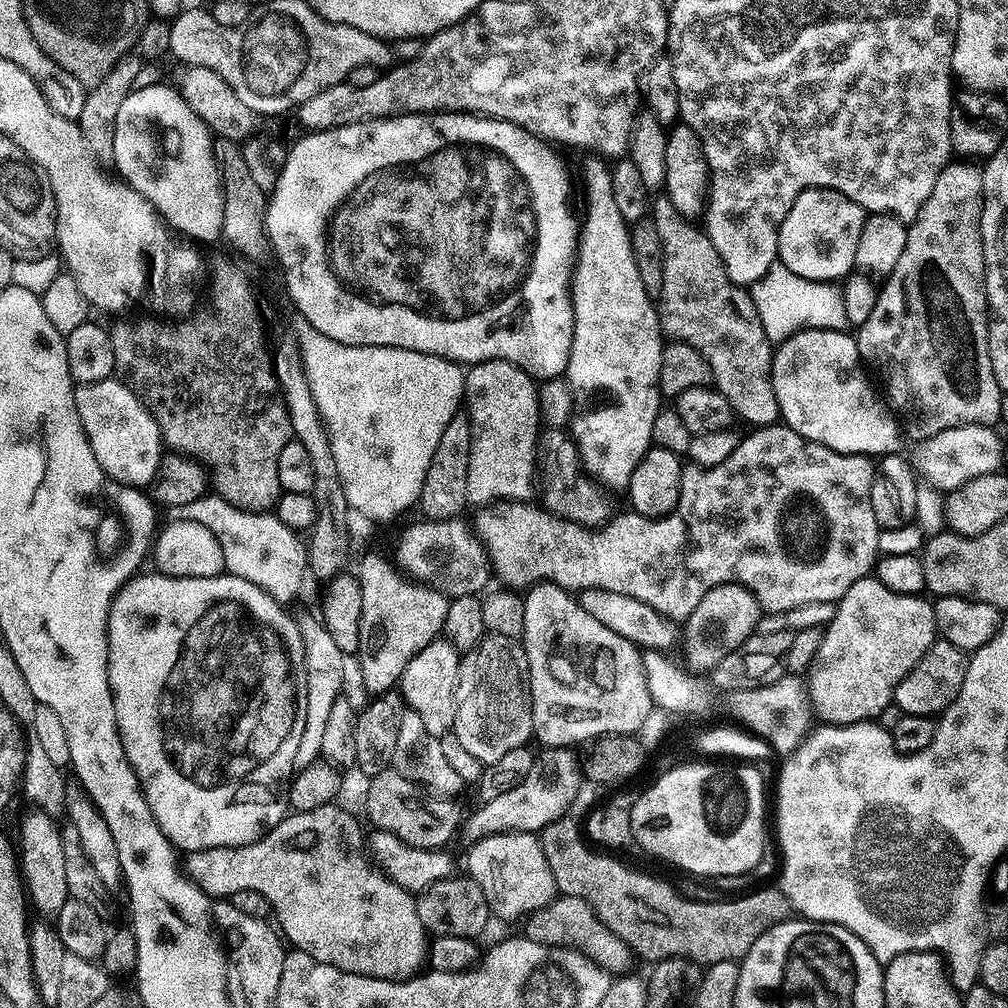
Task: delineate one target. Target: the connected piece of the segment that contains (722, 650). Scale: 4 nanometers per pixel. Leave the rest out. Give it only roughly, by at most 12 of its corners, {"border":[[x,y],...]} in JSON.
{"border":[[741,584],[714,586],[682,624],[688,672],[708,674],[760,626]]}

